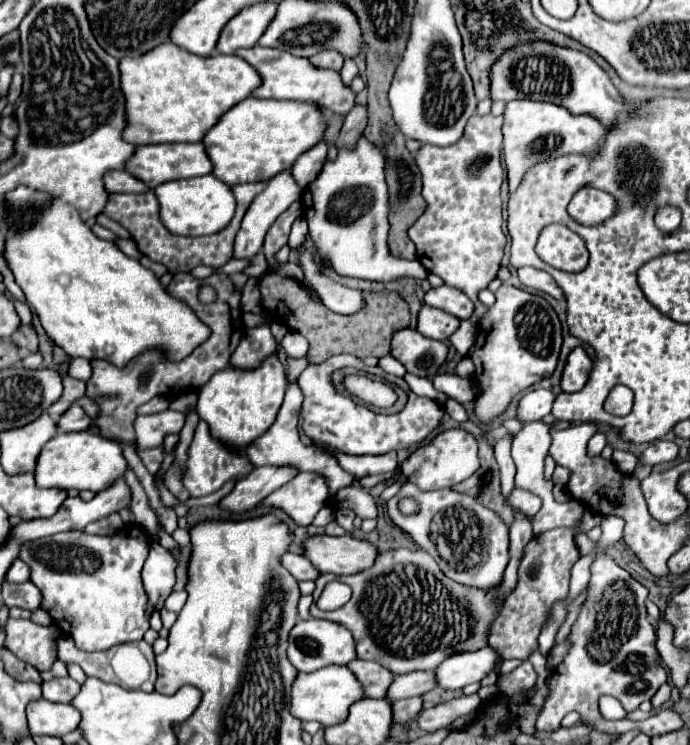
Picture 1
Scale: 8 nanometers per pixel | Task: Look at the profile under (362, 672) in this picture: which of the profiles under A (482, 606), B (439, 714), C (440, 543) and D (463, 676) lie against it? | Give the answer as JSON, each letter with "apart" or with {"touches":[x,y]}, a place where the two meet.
{"A":{"touches":[377,663]},"B":"apart","C":"apart","D":"apart"}

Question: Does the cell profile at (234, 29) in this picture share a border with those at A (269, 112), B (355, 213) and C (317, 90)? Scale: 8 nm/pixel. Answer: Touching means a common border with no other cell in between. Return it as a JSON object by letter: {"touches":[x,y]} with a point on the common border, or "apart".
{"A":"apart","B":"apart","C":{"touches":[246,47]}}

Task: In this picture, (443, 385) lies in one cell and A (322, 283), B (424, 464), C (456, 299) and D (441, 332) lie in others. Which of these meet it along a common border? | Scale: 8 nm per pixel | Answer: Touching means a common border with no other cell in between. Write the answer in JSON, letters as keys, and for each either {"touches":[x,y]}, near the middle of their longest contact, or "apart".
{"A":"apart","B":"apart","C":"apart","D":"apart"}

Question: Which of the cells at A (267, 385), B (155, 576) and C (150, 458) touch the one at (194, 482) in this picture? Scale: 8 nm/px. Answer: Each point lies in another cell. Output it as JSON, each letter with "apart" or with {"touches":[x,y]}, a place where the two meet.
{"A":{"touches":[220,441]},"B":"apart","C":"apart"}

